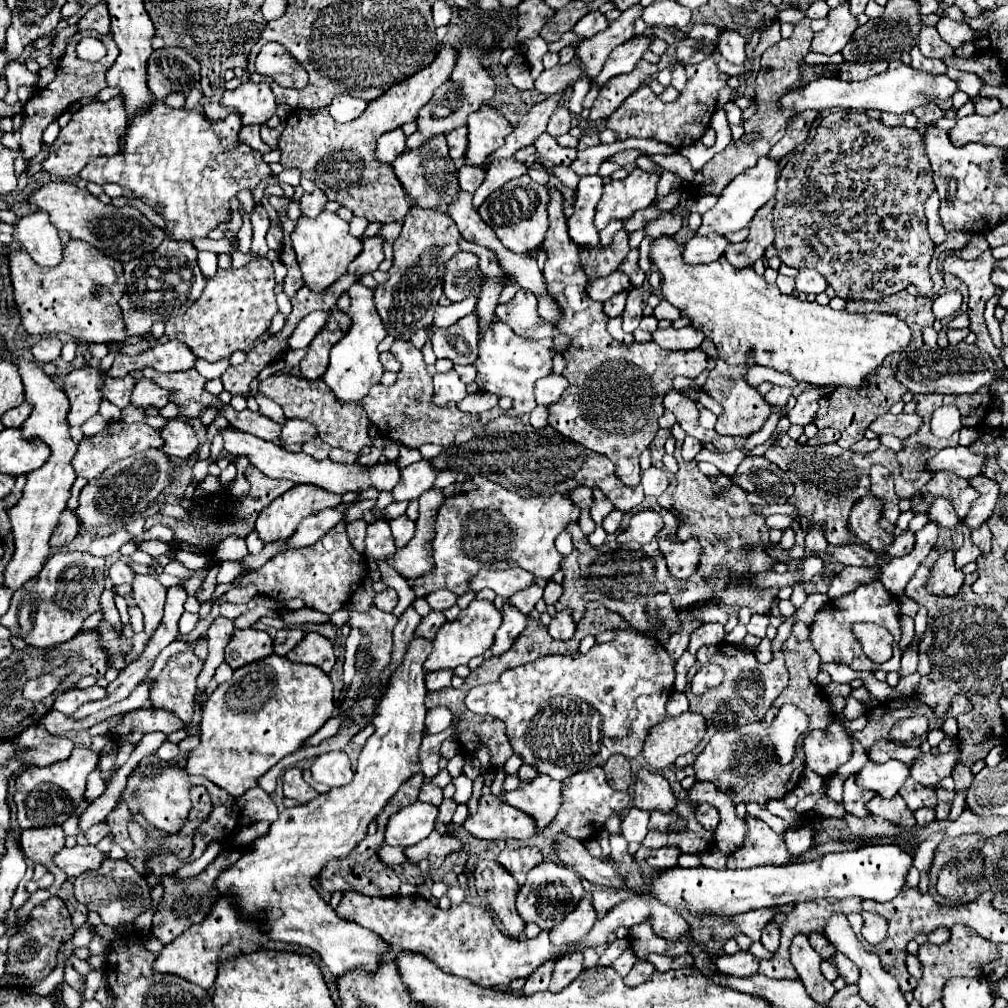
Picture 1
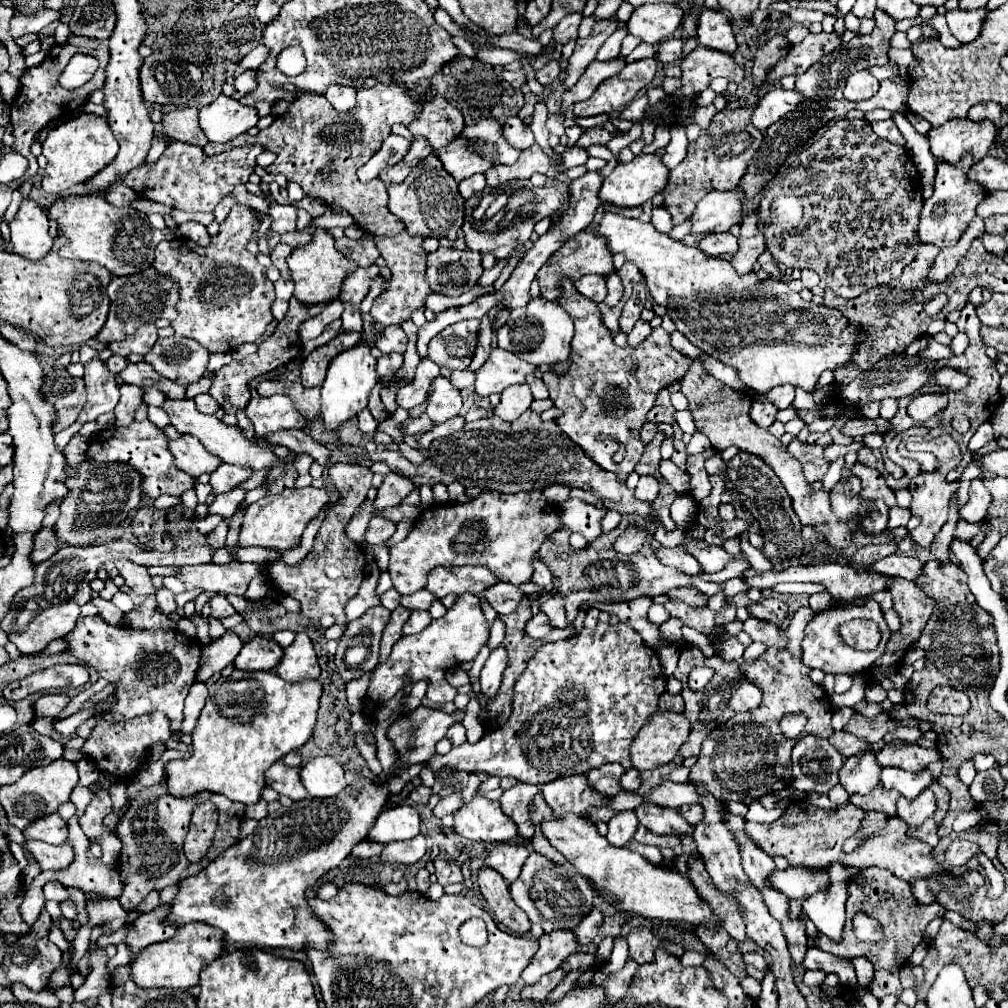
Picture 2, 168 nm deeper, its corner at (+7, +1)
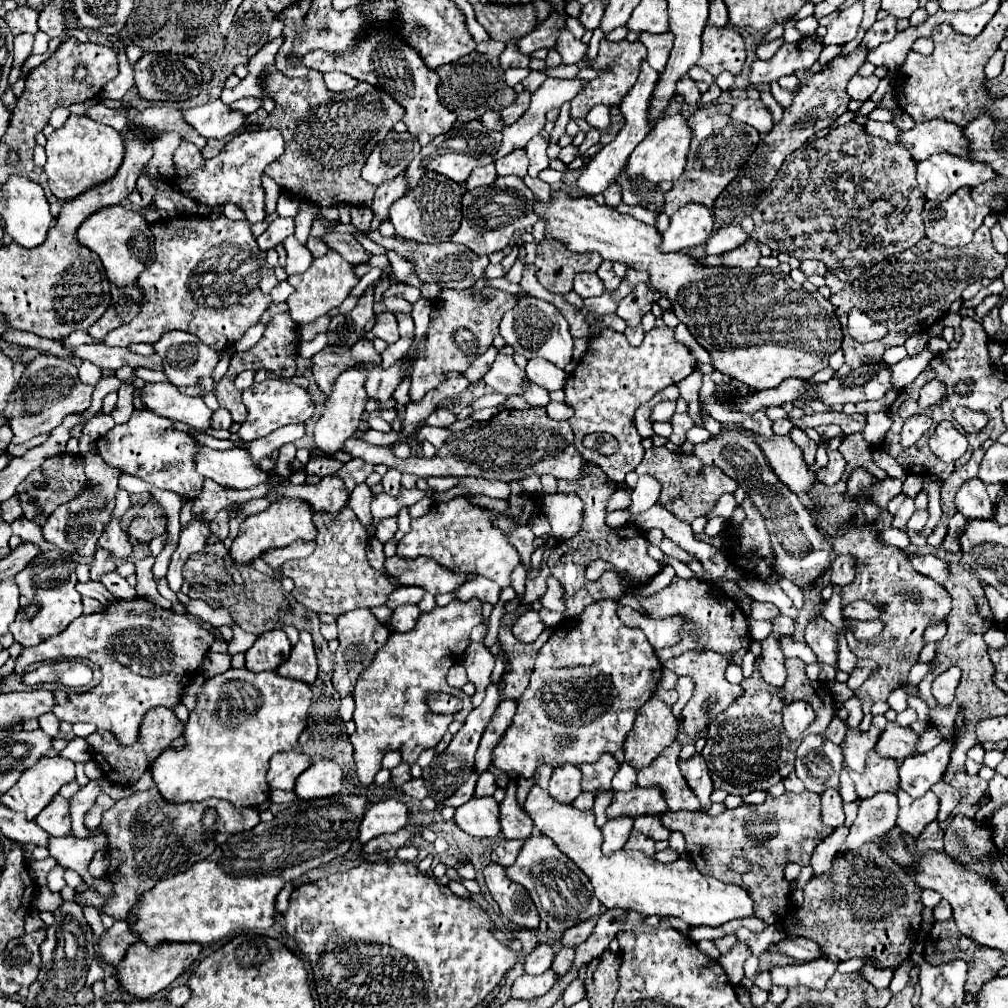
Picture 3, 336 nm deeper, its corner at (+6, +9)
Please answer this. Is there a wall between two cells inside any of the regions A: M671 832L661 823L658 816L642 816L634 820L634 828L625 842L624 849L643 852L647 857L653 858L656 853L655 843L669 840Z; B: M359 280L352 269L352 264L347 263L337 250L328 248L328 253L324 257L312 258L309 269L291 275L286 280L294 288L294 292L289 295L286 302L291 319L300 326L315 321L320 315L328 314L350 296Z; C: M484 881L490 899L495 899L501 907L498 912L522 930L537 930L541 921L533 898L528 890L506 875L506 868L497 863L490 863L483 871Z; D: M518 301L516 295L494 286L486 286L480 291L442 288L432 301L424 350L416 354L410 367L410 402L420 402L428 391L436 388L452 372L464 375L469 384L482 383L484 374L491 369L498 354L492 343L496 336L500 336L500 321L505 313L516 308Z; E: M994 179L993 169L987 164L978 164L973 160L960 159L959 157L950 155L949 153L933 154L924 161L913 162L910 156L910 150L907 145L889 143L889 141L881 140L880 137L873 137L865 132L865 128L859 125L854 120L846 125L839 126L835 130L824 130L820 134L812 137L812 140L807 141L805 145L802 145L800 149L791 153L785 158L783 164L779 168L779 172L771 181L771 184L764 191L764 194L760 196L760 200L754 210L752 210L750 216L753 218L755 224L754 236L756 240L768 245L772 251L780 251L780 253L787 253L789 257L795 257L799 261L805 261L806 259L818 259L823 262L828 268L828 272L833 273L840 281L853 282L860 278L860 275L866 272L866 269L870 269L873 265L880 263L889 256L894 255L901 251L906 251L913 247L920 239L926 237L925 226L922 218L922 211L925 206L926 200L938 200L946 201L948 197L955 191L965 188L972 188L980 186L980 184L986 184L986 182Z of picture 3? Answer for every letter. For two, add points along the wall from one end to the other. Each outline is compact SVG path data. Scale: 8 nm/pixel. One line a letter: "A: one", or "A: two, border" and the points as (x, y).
A: two, border (633, 828), (645, 836), (656, 841)
B: one
C: one
D: two, border (491, 345), (476, 358), (461, 373)
E: two, border (918, 164), (915, 168), (915, 180), (917, 188), (925, 200)

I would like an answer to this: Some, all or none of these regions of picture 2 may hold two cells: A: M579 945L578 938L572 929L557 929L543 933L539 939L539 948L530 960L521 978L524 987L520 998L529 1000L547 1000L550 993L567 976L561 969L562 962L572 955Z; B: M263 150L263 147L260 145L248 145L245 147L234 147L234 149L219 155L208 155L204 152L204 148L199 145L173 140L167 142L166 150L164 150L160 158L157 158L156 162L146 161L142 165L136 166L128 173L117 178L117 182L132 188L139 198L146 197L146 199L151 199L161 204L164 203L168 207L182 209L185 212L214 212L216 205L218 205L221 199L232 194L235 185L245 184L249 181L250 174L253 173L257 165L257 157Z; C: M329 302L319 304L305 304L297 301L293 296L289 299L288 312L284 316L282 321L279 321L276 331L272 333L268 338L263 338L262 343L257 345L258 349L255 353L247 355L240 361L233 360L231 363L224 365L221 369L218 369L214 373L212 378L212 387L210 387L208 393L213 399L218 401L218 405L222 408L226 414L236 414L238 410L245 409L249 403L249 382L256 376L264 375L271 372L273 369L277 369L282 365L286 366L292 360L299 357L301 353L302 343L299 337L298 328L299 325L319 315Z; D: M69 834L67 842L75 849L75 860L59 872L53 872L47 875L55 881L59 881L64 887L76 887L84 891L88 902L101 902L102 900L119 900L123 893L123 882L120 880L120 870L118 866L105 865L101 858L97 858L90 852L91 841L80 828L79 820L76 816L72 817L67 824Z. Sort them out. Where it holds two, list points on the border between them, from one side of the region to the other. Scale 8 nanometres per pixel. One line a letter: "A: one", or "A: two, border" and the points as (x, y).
A: two, border (559, 968), (547, 972), (533, 984), (525, 984)
B: one
C: one
D: one

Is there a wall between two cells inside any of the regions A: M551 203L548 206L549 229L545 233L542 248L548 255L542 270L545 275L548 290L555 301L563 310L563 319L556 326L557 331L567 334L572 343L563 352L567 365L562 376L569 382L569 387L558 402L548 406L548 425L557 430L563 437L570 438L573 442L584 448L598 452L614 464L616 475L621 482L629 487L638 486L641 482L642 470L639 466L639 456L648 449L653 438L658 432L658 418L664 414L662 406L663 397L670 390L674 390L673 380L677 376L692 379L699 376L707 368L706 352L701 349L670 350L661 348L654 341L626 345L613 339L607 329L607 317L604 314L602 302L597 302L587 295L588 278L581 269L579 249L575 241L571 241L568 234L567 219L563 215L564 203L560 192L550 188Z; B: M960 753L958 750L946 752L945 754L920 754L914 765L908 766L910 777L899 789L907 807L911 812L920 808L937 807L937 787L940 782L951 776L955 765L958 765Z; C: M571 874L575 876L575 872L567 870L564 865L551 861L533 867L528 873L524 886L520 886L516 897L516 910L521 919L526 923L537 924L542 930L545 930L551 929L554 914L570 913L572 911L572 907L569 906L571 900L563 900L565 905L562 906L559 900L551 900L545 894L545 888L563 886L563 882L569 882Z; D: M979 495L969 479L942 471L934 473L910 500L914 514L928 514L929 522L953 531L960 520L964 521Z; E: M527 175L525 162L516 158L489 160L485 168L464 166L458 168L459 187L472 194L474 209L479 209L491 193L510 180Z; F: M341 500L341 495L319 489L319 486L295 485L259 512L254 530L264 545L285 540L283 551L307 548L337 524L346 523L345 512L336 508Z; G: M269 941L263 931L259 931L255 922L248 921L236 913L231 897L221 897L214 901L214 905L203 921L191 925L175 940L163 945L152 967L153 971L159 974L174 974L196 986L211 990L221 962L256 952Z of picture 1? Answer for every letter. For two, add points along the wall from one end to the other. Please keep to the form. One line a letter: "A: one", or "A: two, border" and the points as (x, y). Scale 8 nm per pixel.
A: one
B: two, border (910, 777), (925, 785), (932, 785), (936, 788)
C: one
D: two, border (928, 513), (930, 504), (937, 497), (945, 497), (953, 506), (955, 513), (960, 519)
E: two, border (485, 168), (485, 176), (473, 194)
F: two, border (335, 508), (325, 508), (307, 515), (297, 525), (293, 533), (284, 539)
G: one

